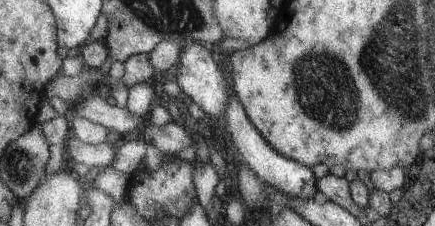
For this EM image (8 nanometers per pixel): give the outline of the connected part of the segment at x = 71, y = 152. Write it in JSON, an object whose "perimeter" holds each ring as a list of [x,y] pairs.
{"perimeter":[[[70,133],[66,139],[65,154],[68,156],[70,163],[81,163],[87,168],[103,168],[109,166],[111,161],[115,159],[117,149],[118,146],[111,146],[106,142],[85,145]]]}

